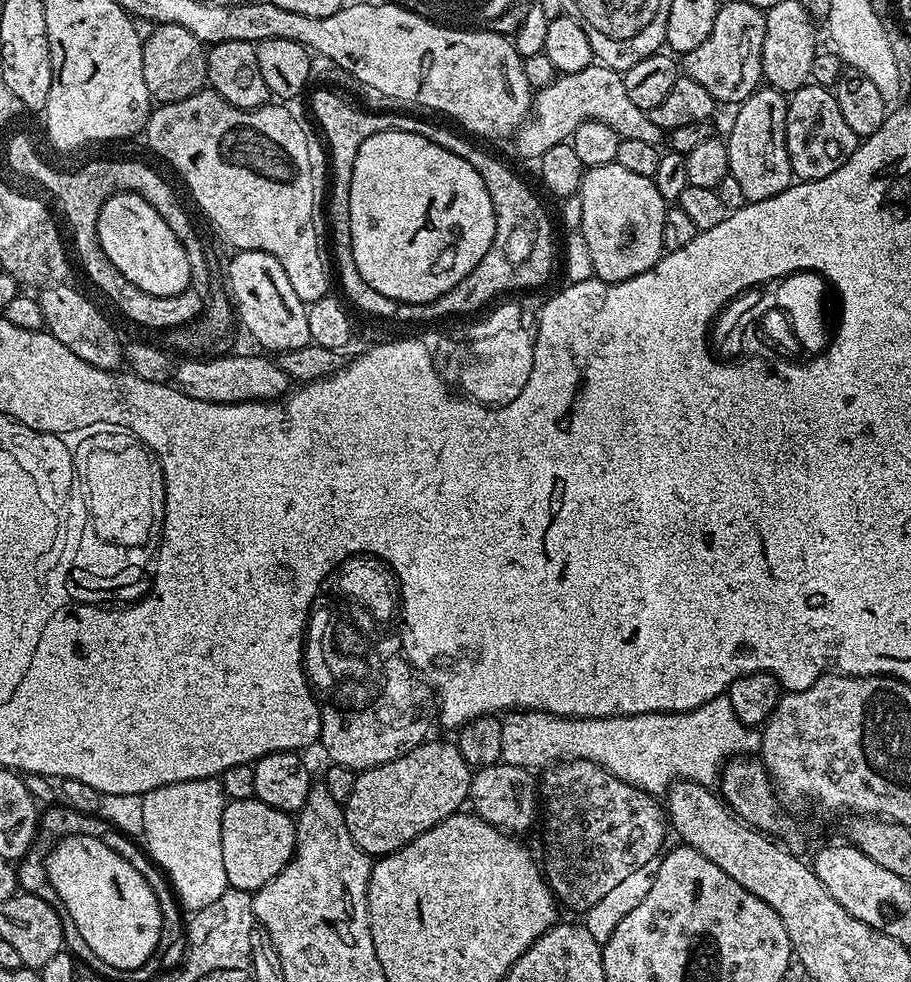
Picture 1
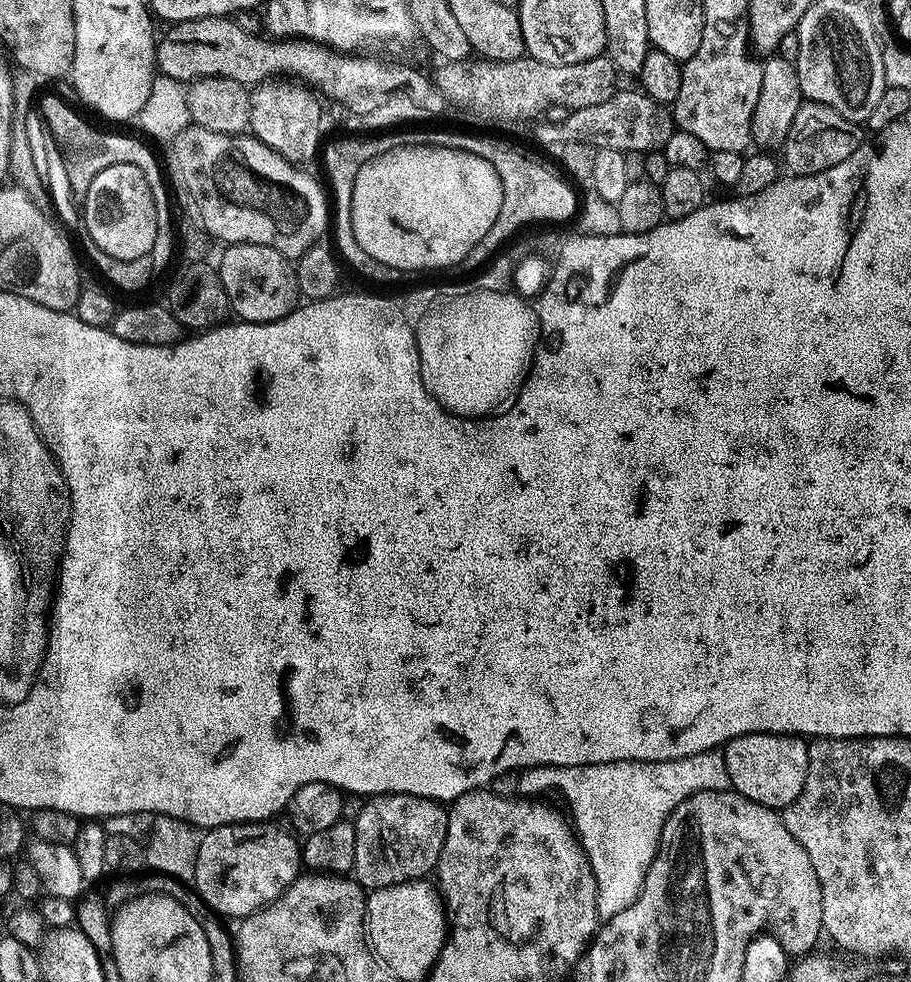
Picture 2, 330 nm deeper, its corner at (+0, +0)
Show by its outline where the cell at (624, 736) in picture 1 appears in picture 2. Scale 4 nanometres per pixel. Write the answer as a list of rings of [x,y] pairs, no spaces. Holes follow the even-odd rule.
[[[720,750],[666,762],[619,760],[586,766],[538,766],[523,769],[518,778],[521,797],[536,798],[547,788],[560,788],[568,799],[571,823],[596,879],[596,914],[600,918],[618,914],[638,899],[670,813],[694,794],[726,792],[731,787]]]

